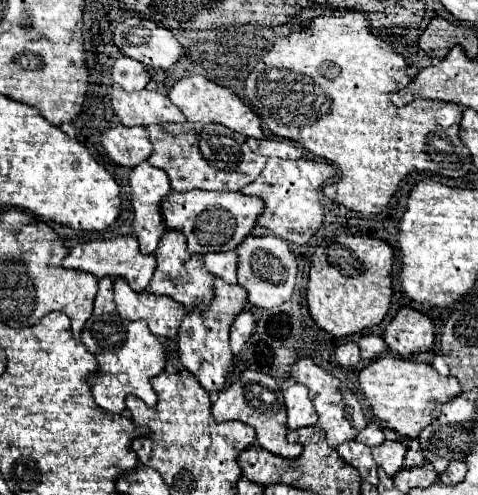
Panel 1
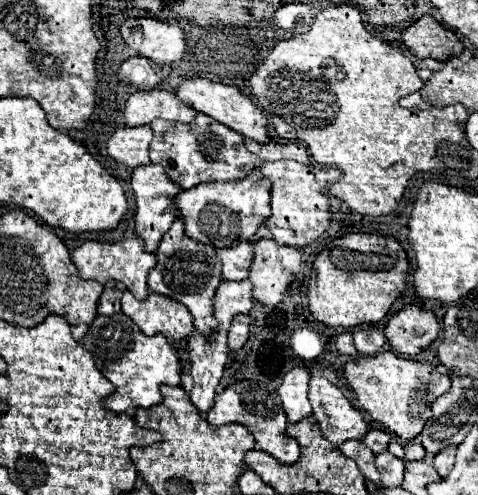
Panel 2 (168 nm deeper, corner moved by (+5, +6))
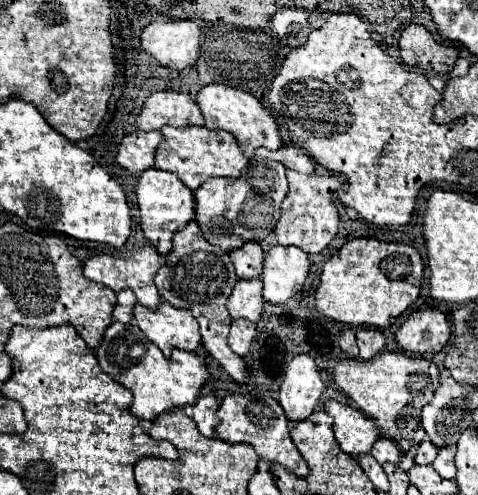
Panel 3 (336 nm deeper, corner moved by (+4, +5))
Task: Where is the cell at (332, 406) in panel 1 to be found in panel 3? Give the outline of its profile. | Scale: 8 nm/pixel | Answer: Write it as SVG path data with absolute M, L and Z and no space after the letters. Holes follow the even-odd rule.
M327 401L325 413L335 419L335 439L341 451L351 457L357 457L357 453L369 453L373 443L381 437L381 431L373 425L373 419L359 409L341 405L339 401Z

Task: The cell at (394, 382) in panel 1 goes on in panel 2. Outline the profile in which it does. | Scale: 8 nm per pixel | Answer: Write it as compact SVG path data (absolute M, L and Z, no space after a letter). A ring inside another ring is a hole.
M394 352L352 358L344 374L372 422L380 424L386 432L394 432L402 440L412 440L422 432L426 420L432 416L432 402L450 388L450 378L440 374L430 362L416 362Z

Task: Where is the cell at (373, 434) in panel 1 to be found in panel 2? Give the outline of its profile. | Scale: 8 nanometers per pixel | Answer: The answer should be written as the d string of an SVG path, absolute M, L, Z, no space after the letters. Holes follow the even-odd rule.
M370 428L370 432L362 438L362 444L366 444L374 454L378 454L378 452L384 452L388 448L390 438L392 436L388 432L378 430L378 428Z

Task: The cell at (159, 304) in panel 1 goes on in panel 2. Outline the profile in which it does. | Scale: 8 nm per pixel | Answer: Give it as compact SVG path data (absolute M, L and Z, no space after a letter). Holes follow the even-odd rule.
M126 290L122 294L122 312L130 316L144 334L164 334L170 342L180 342L194 330L192 314L184 304L154 292L146 300L136 300Z

